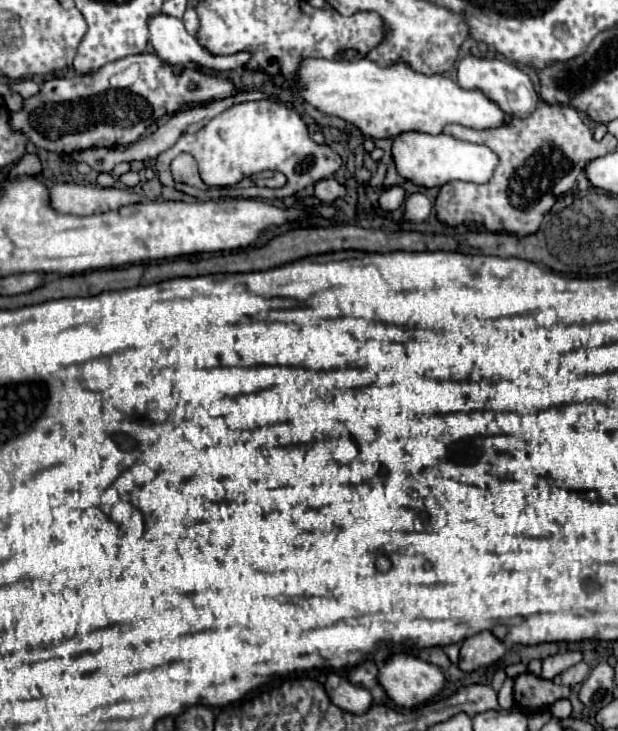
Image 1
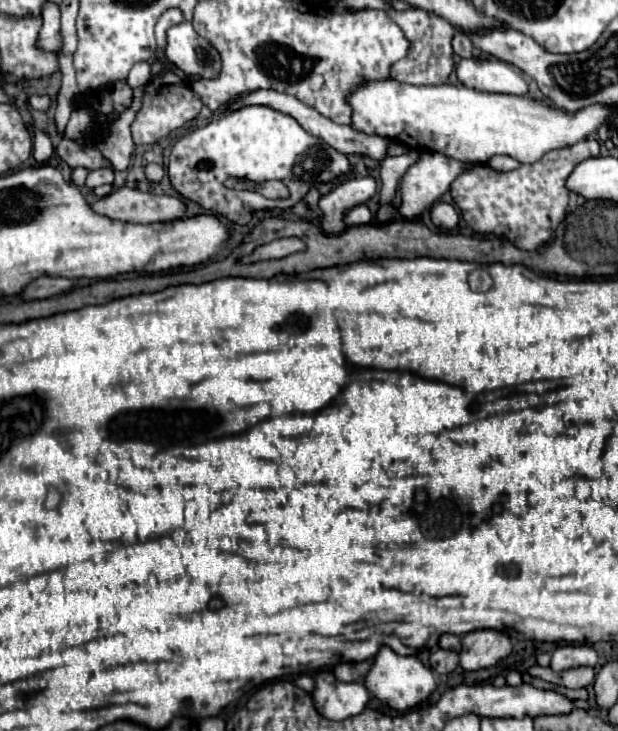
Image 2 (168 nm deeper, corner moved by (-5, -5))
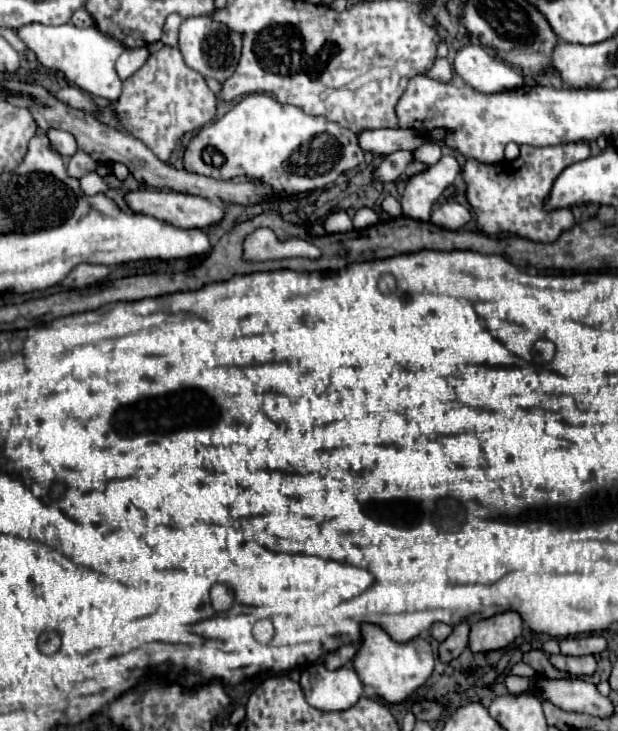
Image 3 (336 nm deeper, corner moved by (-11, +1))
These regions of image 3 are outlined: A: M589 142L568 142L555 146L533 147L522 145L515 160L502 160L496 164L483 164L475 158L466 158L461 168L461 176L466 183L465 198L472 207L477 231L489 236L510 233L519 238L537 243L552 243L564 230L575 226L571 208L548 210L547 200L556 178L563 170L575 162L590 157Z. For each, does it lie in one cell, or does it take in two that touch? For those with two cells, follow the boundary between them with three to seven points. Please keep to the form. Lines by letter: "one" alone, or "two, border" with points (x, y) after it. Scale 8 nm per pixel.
A: one

